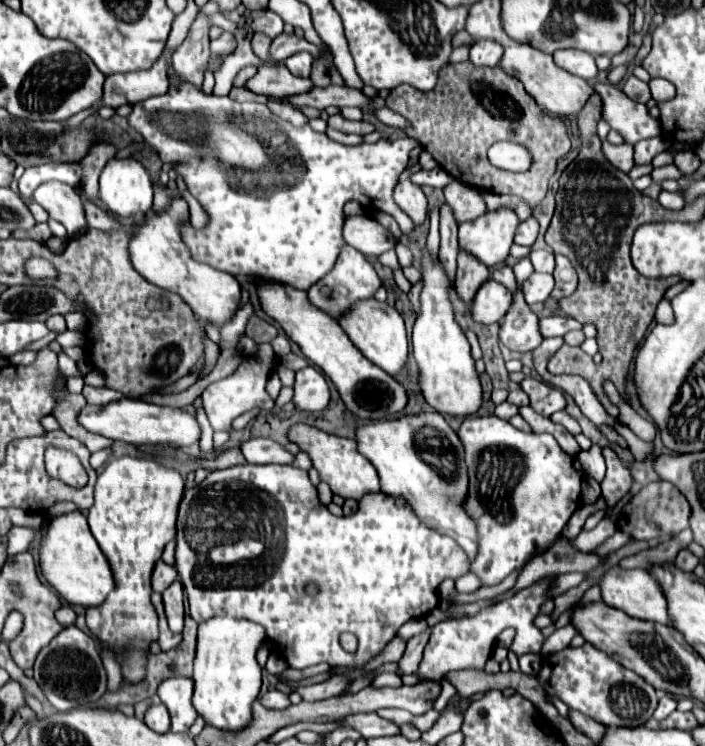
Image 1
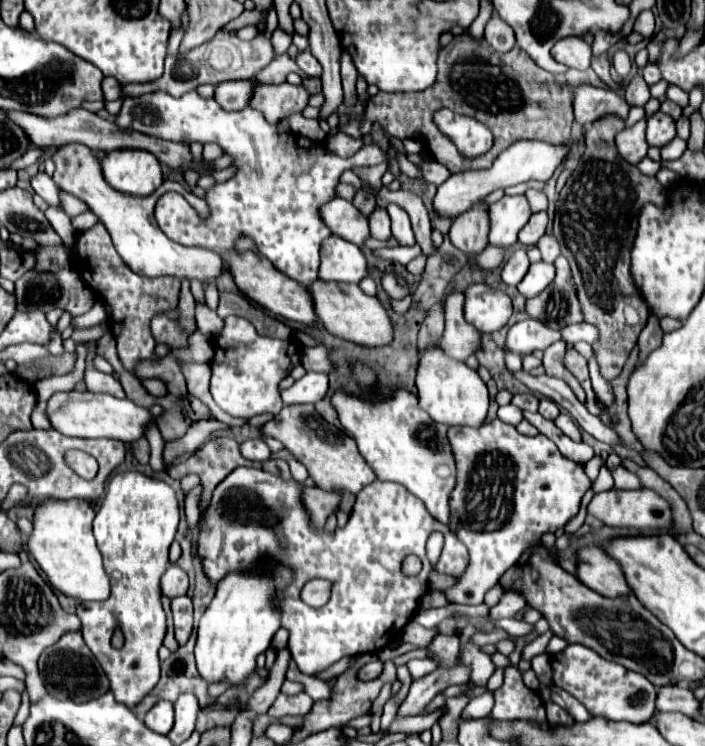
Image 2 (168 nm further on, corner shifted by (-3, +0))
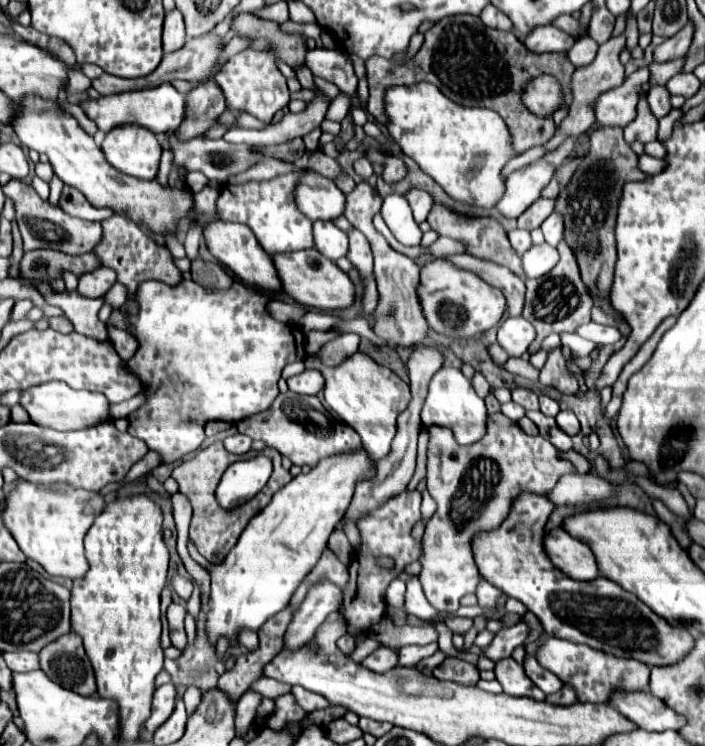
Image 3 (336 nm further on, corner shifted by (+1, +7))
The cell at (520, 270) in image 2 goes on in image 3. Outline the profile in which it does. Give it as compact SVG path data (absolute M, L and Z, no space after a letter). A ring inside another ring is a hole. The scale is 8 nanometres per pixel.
M513 229L507 233L507 237L509 237L511 247L515 249L515 253L519 257L531 247L531 237L529 237L529 231L525 231L525 229Z

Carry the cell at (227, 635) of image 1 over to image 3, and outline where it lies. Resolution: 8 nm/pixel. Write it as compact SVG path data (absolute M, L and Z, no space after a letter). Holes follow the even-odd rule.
M363 449L359 453L347 453L347 457L319 461L315 469L293 477L291 483L273 495L271 503L247 523L235 549L231 549L223 563L201 563L211 575L211 601L205 619L209 647L215 647L225 637L229 647L237 649L243 629L257 633L267 619L289 605L299 583L317 565L331 531L343 519L353 497L355 481L367 477L373 465Z

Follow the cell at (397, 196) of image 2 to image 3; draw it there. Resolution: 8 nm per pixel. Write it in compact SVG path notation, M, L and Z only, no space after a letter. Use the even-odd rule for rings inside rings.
M467 253L461 255L461 257L445 257L445 259L453 261L453 265L459 267L459 269L467 269L467 271L477 273L489 285L501 289L505 293L505 299L507 299L507 305L509 305L509 313L513 317L521 315L523 297L525 297L525 281L519 275L515 275L513 271L509 271L503 265L497 265L493 261L479 259L479 257L467 255Z

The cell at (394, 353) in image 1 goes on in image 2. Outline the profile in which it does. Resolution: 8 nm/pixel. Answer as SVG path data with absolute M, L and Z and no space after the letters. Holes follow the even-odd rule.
M315 280L311 288L311 300L315 302L317 320L335 336L363 344L363 346L383 346L393 338L393 324L387 318L383 304L375 296L367 296L357 284L323 284L323 280Z

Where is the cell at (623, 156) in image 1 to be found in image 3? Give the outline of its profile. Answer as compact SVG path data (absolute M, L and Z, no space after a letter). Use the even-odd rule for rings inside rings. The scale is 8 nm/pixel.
M639 99L637 117L625 127L625 141L627 143L633 143L633 141L649 143L655 139L657 139L657 119L651 117L647 99Z

